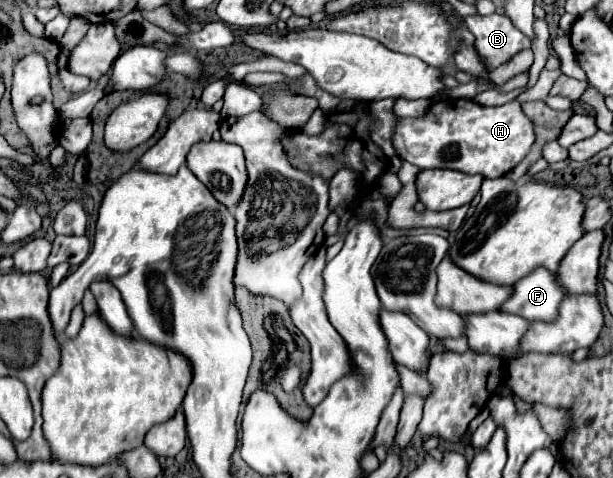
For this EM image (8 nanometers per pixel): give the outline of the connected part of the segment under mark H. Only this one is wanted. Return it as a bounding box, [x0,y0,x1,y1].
[395,99,535,179]

